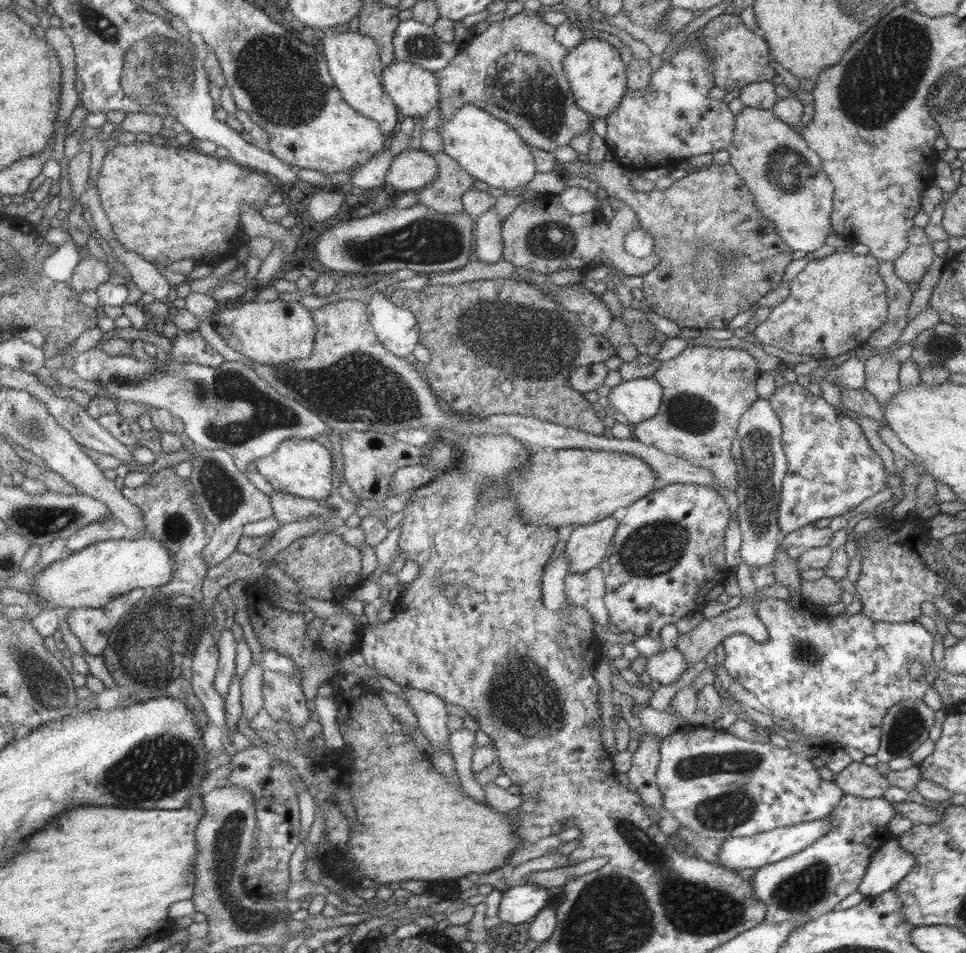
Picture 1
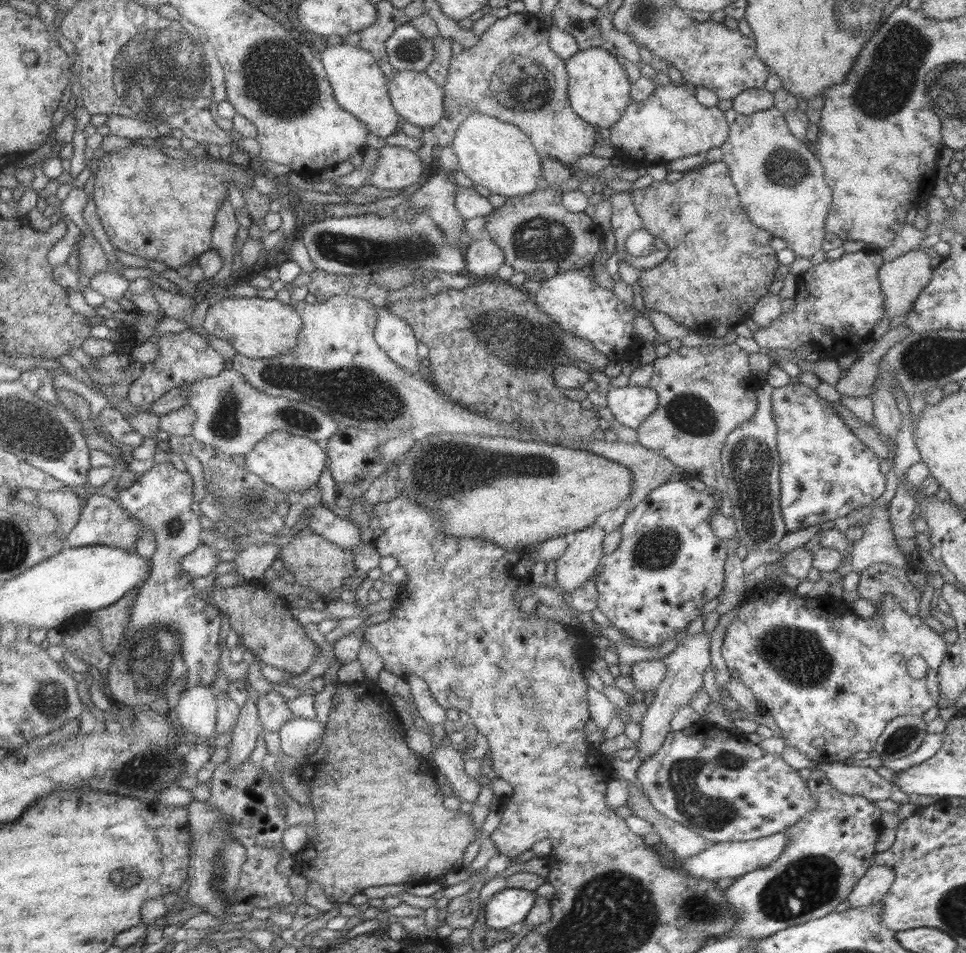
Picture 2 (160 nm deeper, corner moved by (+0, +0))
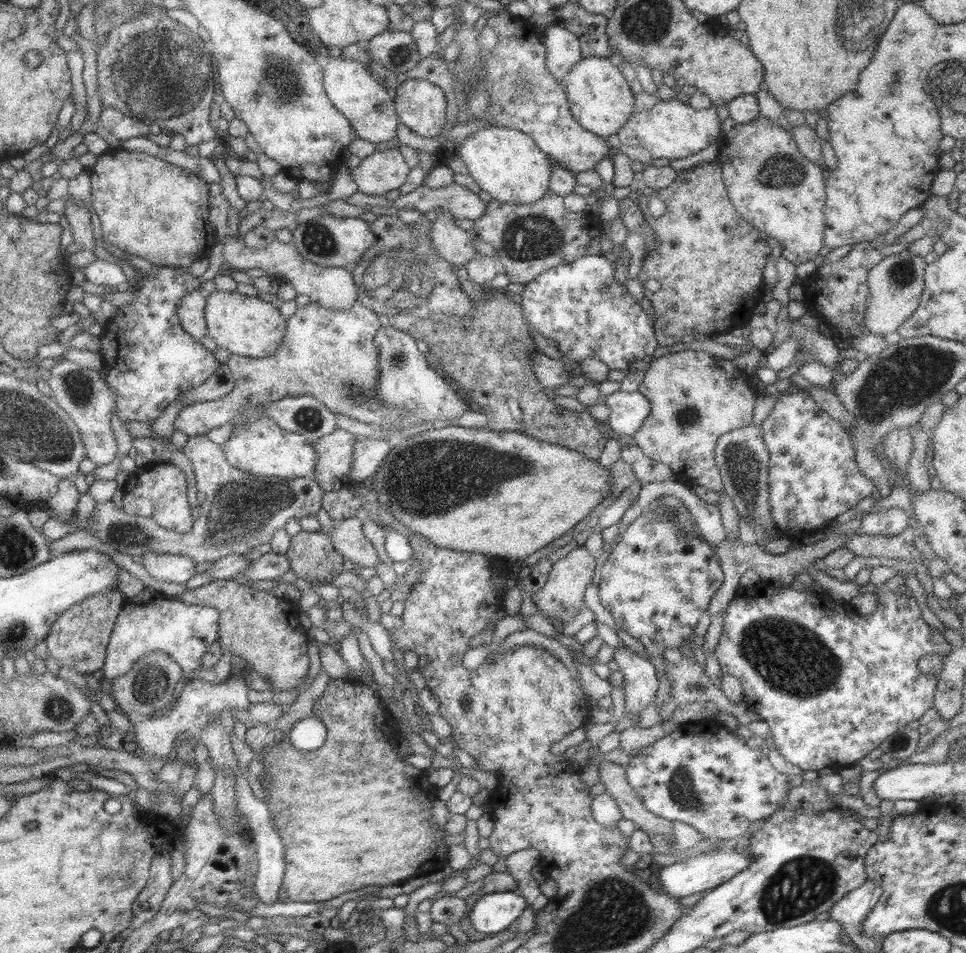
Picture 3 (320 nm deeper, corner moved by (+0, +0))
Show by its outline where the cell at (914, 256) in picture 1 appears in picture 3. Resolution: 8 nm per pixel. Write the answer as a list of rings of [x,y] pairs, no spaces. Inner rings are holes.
[[[904,250],[883,256],[867,271],[866,285],[869,294],[864,310],[863,326],[869,333],[881,336],[889,332],[895,333],[914,313],[919,306],[920,296],[924,289],[925,265],[923,257]]]

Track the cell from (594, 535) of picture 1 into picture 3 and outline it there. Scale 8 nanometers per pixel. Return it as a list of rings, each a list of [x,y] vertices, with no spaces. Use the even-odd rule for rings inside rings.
[[[583,545],[569,550],[567,555],[552,564],[546,583],[530,596],[536,612],[554,625],[569,624],[579,609],[584,606],[584,592],[587,585],[591,583],[595,567],[595,555],[589,554]]]

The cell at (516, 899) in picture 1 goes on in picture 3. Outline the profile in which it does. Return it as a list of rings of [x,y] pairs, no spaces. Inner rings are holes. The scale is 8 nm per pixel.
[[[515,891],[490,892],[475,900],[467,918],[471,930],[495,934],[507,928],[526,905],[523,896]]]

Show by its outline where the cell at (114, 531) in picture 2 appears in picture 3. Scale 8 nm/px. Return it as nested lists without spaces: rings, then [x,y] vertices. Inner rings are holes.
[[[206,435],[189,436],[185,445],[179,450],[193,467],[196,492],[204,494],[204,500],[200,503],[203,504],[203,514],[199,516],[199,520],[192,522],[191,528],[186,533],[160,527],[152,518],[131,515],[122,509],[117,509],[111,499],[107,502],[94,503],[95,507],[91,508],[94,514],[94,525],[87,531],[103,544],[109,544],[113,550],[132,556],[141,557],[146,552],[156,552],[186,556],[197,563],[212,562],[229,554],[244,554],[247,551],[253,551],[260,544],[270,542],[274,532],[283,528],[289,518],[299,519],[311,516],[320,508],[324,491],[318,487],[311,474],[303,478],[279,479],[239,471],[229,466],[220,445],[209,441]]]

